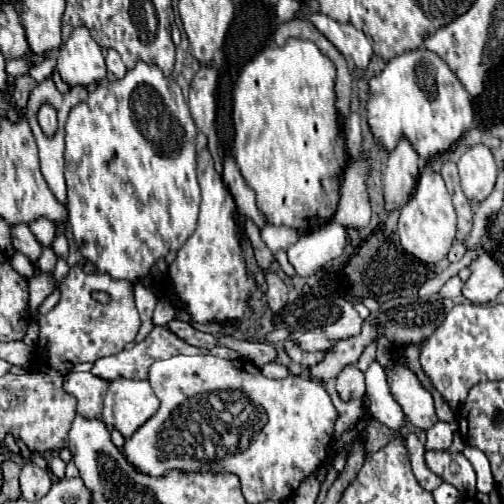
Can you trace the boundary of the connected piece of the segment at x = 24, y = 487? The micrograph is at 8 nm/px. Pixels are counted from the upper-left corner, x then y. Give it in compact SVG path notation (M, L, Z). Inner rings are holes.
M27 462L21 470L21 492L25 500L41 500L51 488L51 478L35 462Z

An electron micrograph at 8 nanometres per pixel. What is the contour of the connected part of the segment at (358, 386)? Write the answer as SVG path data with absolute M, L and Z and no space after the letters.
M347 366L343 372L337 376L337 392L343 402L357 400L365 394L365 376L359 372L357 366Z

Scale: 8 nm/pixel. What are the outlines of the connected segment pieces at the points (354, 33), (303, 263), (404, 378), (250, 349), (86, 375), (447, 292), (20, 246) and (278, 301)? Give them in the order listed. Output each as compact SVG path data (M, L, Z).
M311 12L307 16L313 26L323 32L333 44L335 48L345 56L351 58L355 62L357 68L367 68L371 56L373 56L373 48L371 48L371 40L365 36L365 32L353 28L351 24L339 24L337 20L321 14L321 12Z
M329 222L323 228L303 234L289 250L289 262L299 276L309 278L327 262L339 258L349 240L349 230L341 224Z
M393 364L393 368L385 370L385 374L391 394L395 396L407 418L413 422L413 426L421 430L429 430L438 418L433 408L433 398L419 384L417 376L401 364Z
M219 336L217 344L239 352L245 360L253 362L257 368L263 368L263 364L273 362L277 356L275 348L267 342L249 342L249 340L239 340L235 336Z
M71 372L65 376L63 388L67 394L77 398L77 414L85 418L97 418L103 410L107 380L91 374L91 372Z
M451 276L447 282L445 282L445 286L441 288L441 296L443 298L449 298L449 296L461 296L461 288L463 288L463 282L457 278L457 276Z
M17 224L11 228L11 236L13 236L13 246L15 250L23 252L29 258L39 258L43 246L37 242L37 238L33 236L33 232L29 230L27 224Z
M267 272L267 284L269 284L269 290L267 290L269 308L273 310L273 314L281 314L285 310L285 306L287 306L287 286L273 272Z

